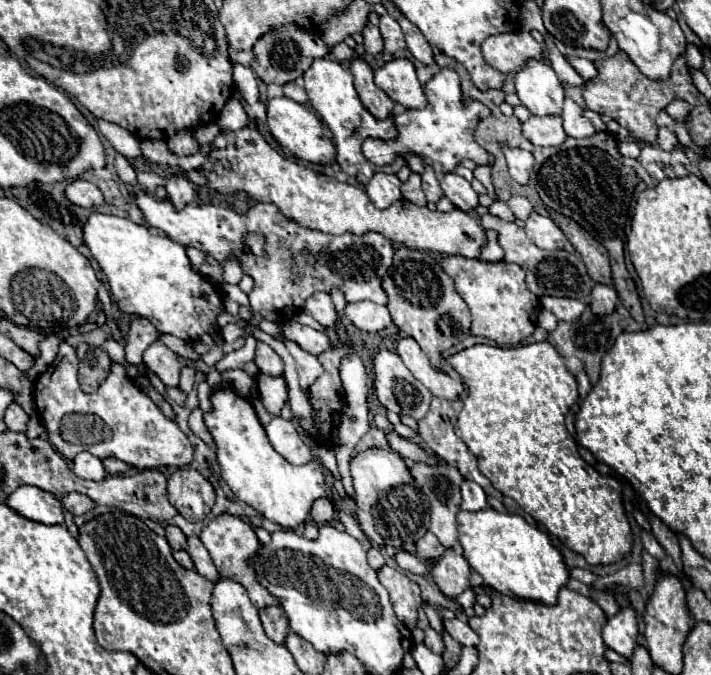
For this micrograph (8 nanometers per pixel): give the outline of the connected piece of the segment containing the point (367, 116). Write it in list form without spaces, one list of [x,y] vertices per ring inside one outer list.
[[[315,59],[311,67],[305,71],[303,79],[305,79],[305,91],[309,95],[311,107],[321,115],[323,123],[333,131],[333,139],[337,147],[337,163],[347,175],[351,175],[351,167],[353,167],[357,169],[359,177],[369,179],[375,173],[375,165],[363,157],[361,145],[367,137],[377,137],[383,141],[393,139],[397,135],[393,119],[375,119],[367,109],[363,109],[363,103],[359,101],[353,89],[353,75],[331,59]]]

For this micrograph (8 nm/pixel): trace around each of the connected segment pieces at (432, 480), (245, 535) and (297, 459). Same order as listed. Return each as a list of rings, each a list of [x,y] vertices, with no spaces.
[[[415,463],[411,473],[423,485],[423,493],[431,501],[431,531],[437,535],[443,547],[461,551],[457,541],[457,513],[461,505],[459,485],[463,483],[461,473],[455,467],[439,465],[429,467],[423,463]]]
[[[227,513],[217,515],[213,521],[209,521],[203,527],[199,539],[207,547],[207,551],[211,553],[211,557],[213,557],[213,561],[215,561],[217,571],[221,573],[221,577],[241,583],[247,589],[249,599],[253,601],[253,605],[257,609],[267,607],[267,605],[275,605],[275,599],[271,599],[271,593],[255,581],[255,575],[251,575],[251,567],[245,565],[245,559],[251,557],[257,551],[257,547],[259,547],[259,539],[257,539],[253,527],[247,521],[243,521],[241,517],[235,517],[235,515],[227,515]]]
[[[273,417],[269,425],[265,425],[265,433],[277,453],[281,453],[293,465],[305,465],[313,459],[311,447],[301,439],[293,421],[283,417]]]

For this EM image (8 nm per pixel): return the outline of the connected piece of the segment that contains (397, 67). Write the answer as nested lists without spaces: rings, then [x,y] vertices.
[[[393,59],[379,67],[375,71],[375,85],[407,109],[423,109],[427,105],[423,87],[409,59]]]

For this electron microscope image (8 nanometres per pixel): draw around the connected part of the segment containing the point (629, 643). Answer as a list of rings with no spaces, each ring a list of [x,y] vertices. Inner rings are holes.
[[[621,609],[615,617],[603,625],[603,641],[609,649],[623,657],[631,657],[637,645],[637,613],[633,609]]]

